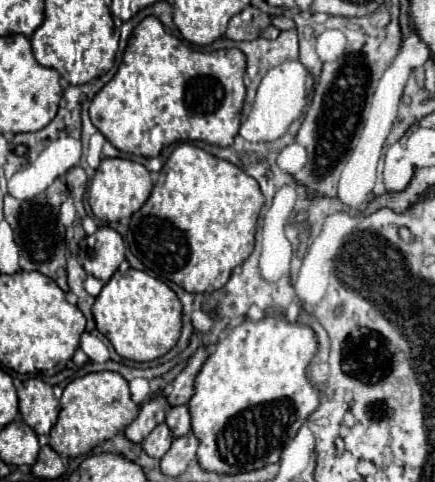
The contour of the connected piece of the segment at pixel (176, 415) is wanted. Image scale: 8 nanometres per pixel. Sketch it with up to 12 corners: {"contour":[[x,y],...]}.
{"contour":[[173,406],[165,424],[173,438],[189,434],[189,408]]}

